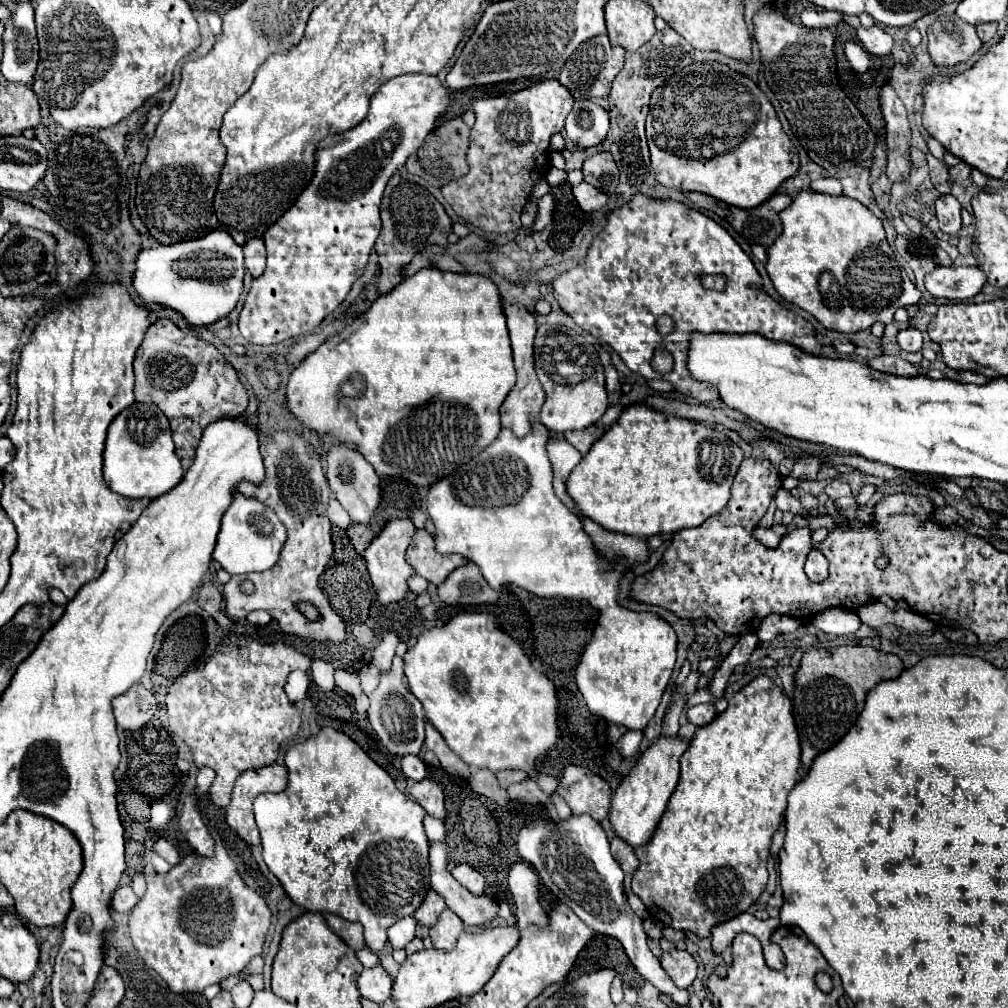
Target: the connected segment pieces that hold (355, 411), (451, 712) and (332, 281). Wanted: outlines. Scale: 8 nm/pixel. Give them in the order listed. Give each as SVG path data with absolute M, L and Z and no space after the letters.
M424 268L410 278L404 278L388 294L378 296L374 304L364 312L364 324L356 332L352 332L346 340L342 340L338 346L330 350L316 348L314 352L310 352L290 374L288 388L286 388L286 406L288 412L300 422L300 426L316 432L320 438L330 436L336 444L358 450L374 466L380 478L400 476L420 488L430 488L432 484L440 482L456 468L478 456L498 436L500 432L498 408L504 402L506 392L512 390L514 384L516 384L516 372L514 372L512 348L510 348L506 316L502 310L498 286L484 274L456 274L438 268Z
M458 614L456 618L445 623L442 628L430 628L430 630L422 632L418 642L404 654L404 674L408 678L408 686L410 686L412 694L422 702L422 706L426 710L426 718L444 736L450 750L454 750L472 768L486 768L494 774L500 770L530 772L534 768L534 762L538 758L546 756L548 750L556 748L556 744L558 744L558 732L560 732L558 730L558 692L556 692L554 682L550 678L546 678L542 672L538 672L536 668L532 668L522 646L496 626L496 620L492 614Z
M402 74L402 76L396 76L396 78L390 78L388 82L382 84L382 88L372 96L372 102L370 102L370 110L368 110L368 116L364 118L364 122L360 122L358 126L346 130L346 132L340 132L340 134L330 134L328 138L322 138L320 144L316 146L316 152L314 152L314 176L310 180L310 184L298 194L298 198L294 200L294 204L276 220L276 224L272 224L266 234L264 234L264 244L266 244L266 252L268 252L268 258L266 258L266 270L262 276L254 278L252 280L252 286L250 286L250 292L246 296L246 302L242 306L242 312L240 312L240 318L238 318L238 328L240 328L240 334L252 342L252 344L262 344L262 346L268 346L268 344L280 344L288 338L296 338L304 332L310 332L314 330L330 312L334 312L342 302L344 298L348 296L352 284L360 278L360 274L366 270L366 264L368 264L368 256L376 244L376 238L380 234L380 200L382 200L382 194L384 194L384 186L388 182L388 178L404 166L404 162L408 160L408 156L412 156L424 142L424 138L428 136L428 132L434 128L434 122L438 118L438 114L442 114L448 106L448 92L446 88L442 86L442 82L436 78L436 76L430 76L430 74Z

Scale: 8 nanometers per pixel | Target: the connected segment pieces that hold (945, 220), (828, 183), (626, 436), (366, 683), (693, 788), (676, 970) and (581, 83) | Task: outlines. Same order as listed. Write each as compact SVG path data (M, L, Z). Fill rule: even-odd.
M944 194L936 198L936 218L940 222L940 230L958 232L962 228L960 220L960 204L952 194Z
M818 178L818 180L812 180L810 188L818 190L818 192L828 192L828 194L842 194L842 186L840 186L840 182L836 178Z
M632 404L580 460L566 482L566 490L578 512L602 528L636 538L650 538L698 526L718 514L730 500L730 486L742 458L744 454L734 442L700 422L666 416L644 404Z
M367 664L358 672L358 676L361 682L362 689L364 693L368 694L371 690L377 688L379 684L379 674L375 670L372 664ZM368 668L368 670L366 669Z
M760 674L748 686L744 686L742 690L738 690L730 698L728 708L722 714L718 714L710 724L700 726L696 730L696 734L692 736L692 740L688 744L688 750L682 754L680 782L678 782L674 794L670 796L668 808L666 808L652 840L646 846L636 848L640 868L636 870L636 876L632 876L632 890L634 890L636 896L642 898L648 912L656 920L660 920L664 926L672 926L672 928L678 928L678 930L684 930L684 932L696 932L700 938L706 938L706 936L710 936L712 926L746 912L756 902L756 898L766 890L766 884L768 884L766 862L768 862L768 852L770 852L770 838L782 824L782 818L784 818L786 808L788 808L786 800L788 800L790 790L802 780L798 768L800 768L800 740L798 740L798 730L796 730L796 722L794 722L794 714L792 714L792 700L768 676Z
M676 948L672 952L664 952L660 956L660 964L678 988L688 988L696 978L698 964L692 958L692 954L686 950Z
M600 34L592 40L586 40L584 44L580 44L580 48L576 48L576 52L566 60L562 74L560 74L560 84L566 86L572 96L576 100L582 98L604 98L610 94L612 82L616 78L616 74L622 70L624 66L624 48L614 48L608 40L606 34Z

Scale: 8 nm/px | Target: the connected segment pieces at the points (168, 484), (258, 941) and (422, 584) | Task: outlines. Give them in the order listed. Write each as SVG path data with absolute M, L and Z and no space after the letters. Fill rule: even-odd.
M136 402L112 420L104 448L104 480L112 492L126 498L154 500L172 490L182 476L184 470L174 454L168 418L160 408Z
M216 842L212 858L188 854L178 866L172 866L168 874L146 876L146 882L148 890L130 914L130 938L144 964L156 970L172 992L202 992L206 986L218 984L224 978L242 972L246 964L262 952L272 916L270 908L260 894L244 884L222 842Z
M414 574L412 578L410 578L410 582L408 582L408 588L414 592L414 594L424 594L426 592L426 588L428 588L428 580L426 578L422 578L422 576L418 576L418 574Z

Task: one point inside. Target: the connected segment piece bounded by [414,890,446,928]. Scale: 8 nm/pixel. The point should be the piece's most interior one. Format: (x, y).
(427, 915)

